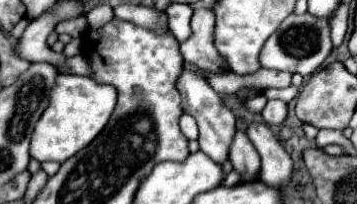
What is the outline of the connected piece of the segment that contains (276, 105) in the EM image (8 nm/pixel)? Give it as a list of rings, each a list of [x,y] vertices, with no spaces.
[[[267,101],[261,115],[263,115],[263,121],[269,125],[283,125],[285,117],[287,117],[287,103],[285,101]]]

